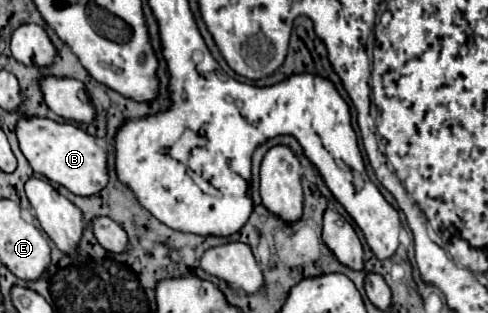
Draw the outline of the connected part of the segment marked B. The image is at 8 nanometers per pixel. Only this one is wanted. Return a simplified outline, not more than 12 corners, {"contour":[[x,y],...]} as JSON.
{"contour":[[21,119],[35,173],[79,197],[109,183],[107,153],[71,123]]}

